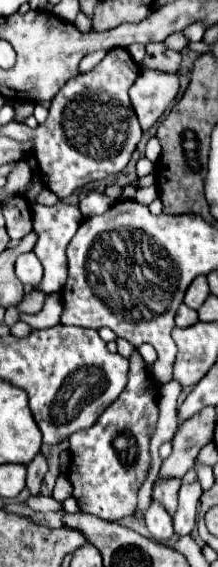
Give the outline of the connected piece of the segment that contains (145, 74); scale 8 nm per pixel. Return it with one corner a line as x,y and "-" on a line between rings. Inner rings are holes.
141,71
133,87
129,89
133,111
143,131
149,131
153,123
165,113
169,103
177,97
179,77
163,71

